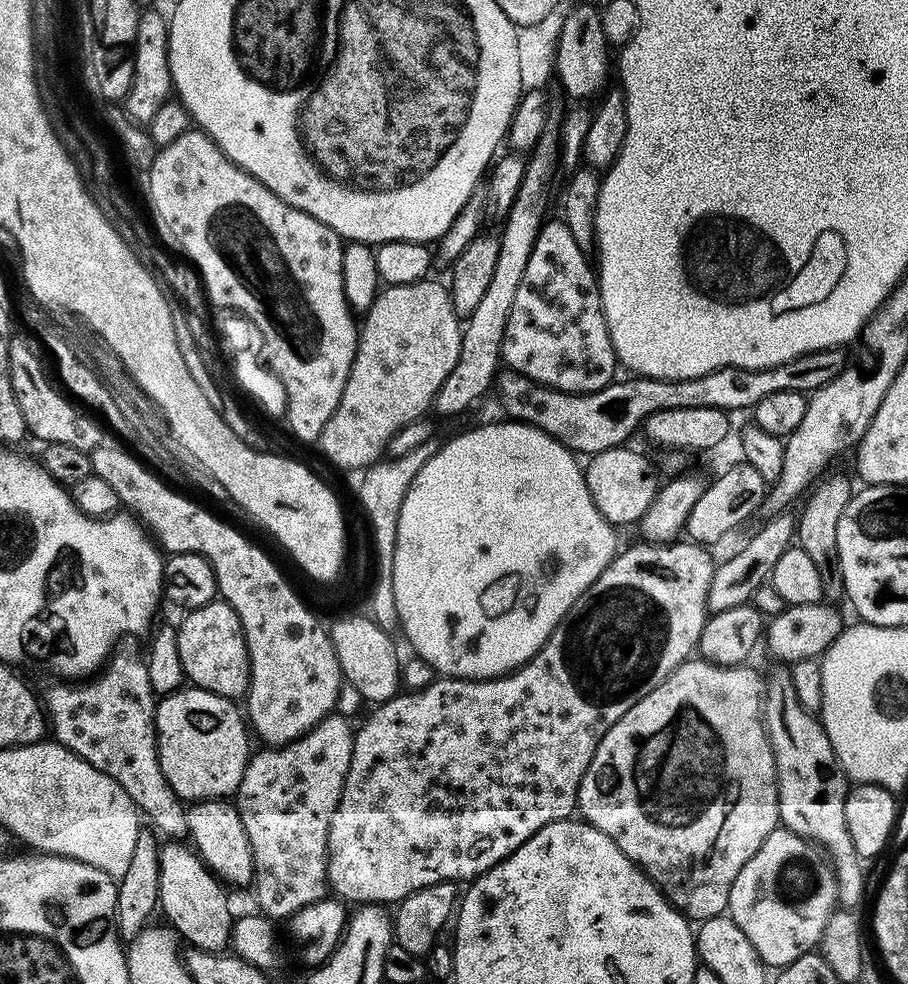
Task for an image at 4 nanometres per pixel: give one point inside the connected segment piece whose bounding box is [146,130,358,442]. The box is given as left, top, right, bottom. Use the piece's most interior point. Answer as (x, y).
(249, 248)

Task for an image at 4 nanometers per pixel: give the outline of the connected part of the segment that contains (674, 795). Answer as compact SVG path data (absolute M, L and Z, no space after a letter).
M689 658L663 680L650 694L646 694L598 742L594 750L594 758L590 758L590 766L586 766L586 774L582 774L582 782L578 790L576 807L584 823L593 824L606 838L610 838L630 858L636 867L641 868L656 884L660 892L679 912L684 913L692 922L703 922L723 916L728 912L730 902L730 886L734 886L734 878L742 874L742 866L758 854L758 846L766 842L766 838L780 824L778 810L778 786L776 785L776 763L768 735L764 729L762 705L764 703L764 680L749 666L727 668L711 664L708 660Z

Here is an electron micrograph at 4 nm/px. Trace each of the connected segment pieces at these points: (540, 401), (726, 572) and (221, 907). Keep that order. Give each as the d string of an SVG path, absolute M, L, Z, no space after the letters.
M843 347L827 348L799 356L773 368L719 368L710 374L685 380L617 379L597 392L559 392L557 388L535 384L519 372L504 370L498 376L500 404L508 411L507 415L511 419L541 428L574 454L591 458L602 450L618 448L631 441L628 439L631 438L632 431L635 428L637 431L644 419L658 410L695 410L698 406L706 406L735 414L743 408L756 408L762 398L778 394L778 390L794 390L805 394L817 392L844 369L844 352Z
M776 514L733 554L712 569L712 581L708 591L709 613L730 610L730 606L742 606L749 603L755 591L763 584L769 583L774 565L786 549L793 547L796 534L797 517L789 514Z
M168 842L161 847L158 886L159 911L164 911L168 919L165 921L175 928L181 941L193 948L201 948L203 952L224 952L229 947L234 915L228 905L228 896L224 893L225 885L212 875L195 848L184 842Z

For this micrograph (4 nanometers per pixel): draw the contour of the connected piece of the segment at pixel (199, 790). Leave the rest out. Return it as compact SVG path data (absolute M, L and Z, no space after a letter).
M195 686L176 689L169 696L159 697L156 705L156 745L162 774L174 790L174 794L185 802L197 800L223 800L231 797L242 782L242 774L248 765L250 728L243 711L236 709L235 699L219 696L210 690Z

